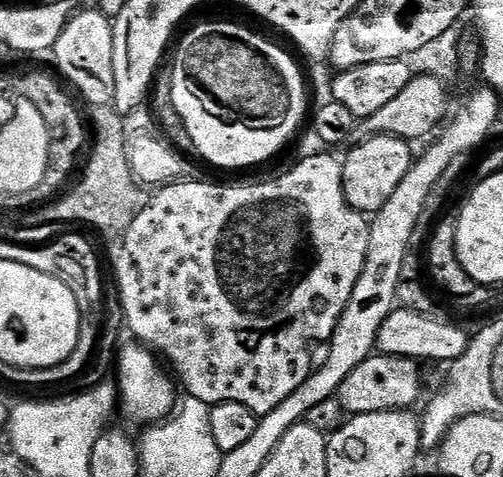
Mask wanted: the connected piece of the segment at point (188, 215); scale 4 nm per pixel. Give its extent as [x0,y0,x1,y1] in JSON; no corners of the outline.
[116,156,369,418]

